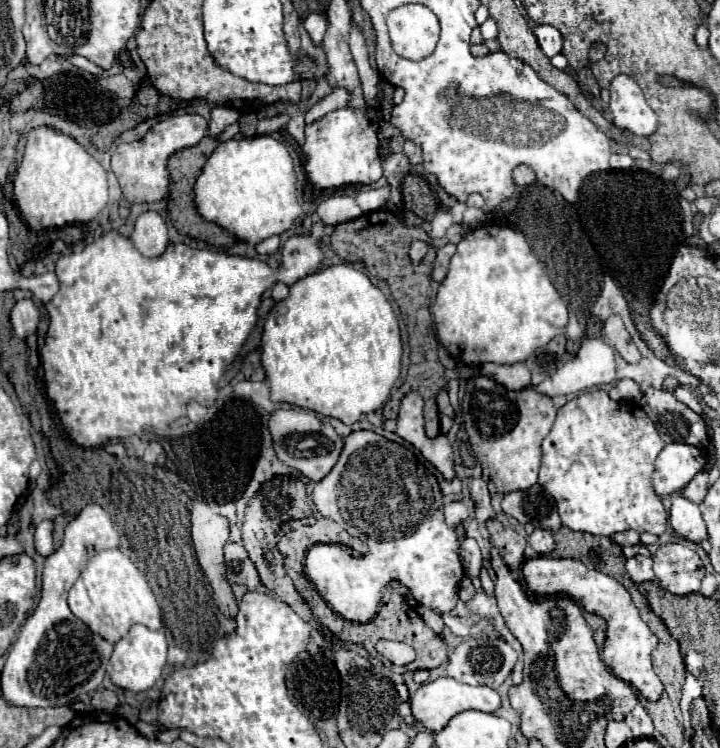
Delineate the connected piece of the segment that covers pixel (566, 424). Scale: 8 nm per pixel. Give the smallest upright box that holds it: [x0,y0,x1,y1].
[539,390,667,536]

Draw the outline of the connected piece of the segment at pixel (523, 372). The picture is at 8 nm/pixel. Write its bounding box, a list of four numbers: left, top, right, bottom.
[481,364,531,390]

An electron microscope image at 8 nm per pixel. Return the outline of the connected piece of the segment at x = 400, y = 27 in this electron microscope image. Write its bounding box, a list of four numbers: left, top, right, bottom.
[387,4,439,60]

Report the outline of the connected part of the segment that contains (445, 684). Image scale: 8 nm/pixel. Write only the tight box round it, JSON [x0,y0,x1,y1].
[411,676,501,732]

